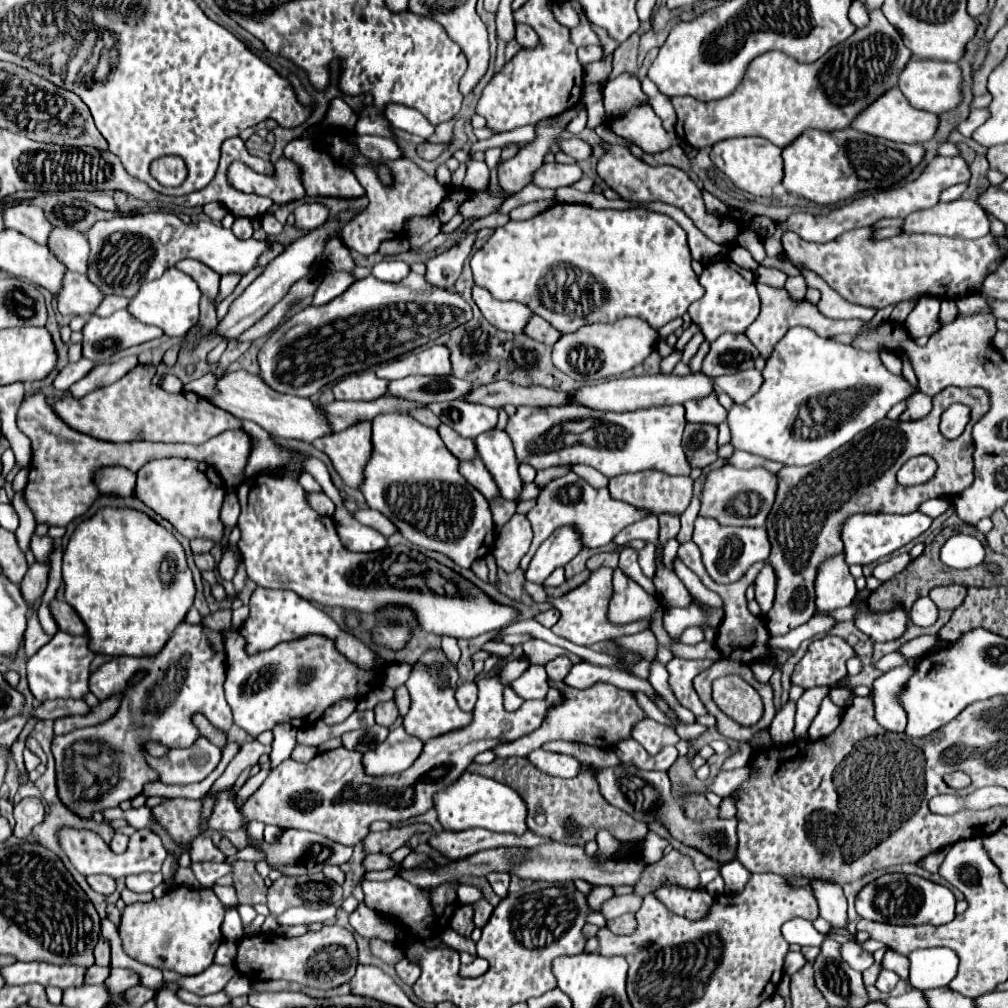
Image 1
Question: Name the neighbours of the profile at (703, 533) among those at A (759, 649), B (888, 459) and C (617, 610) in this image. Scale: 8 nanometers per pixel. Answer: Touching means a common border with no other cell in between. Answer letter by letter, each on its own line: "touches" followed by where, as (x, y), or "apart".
A: touches (709, 574)
B: touches (770, 542)
C: apart

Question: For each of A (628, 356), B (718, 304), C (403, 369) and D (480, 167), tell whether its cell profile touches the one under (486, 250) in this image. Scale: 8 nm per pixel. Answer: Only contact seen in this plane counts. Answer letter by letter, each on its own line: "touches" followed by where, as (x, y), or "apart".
A: touches (614, 321)
B: touches (698, 298)
C: apart
D: apart

